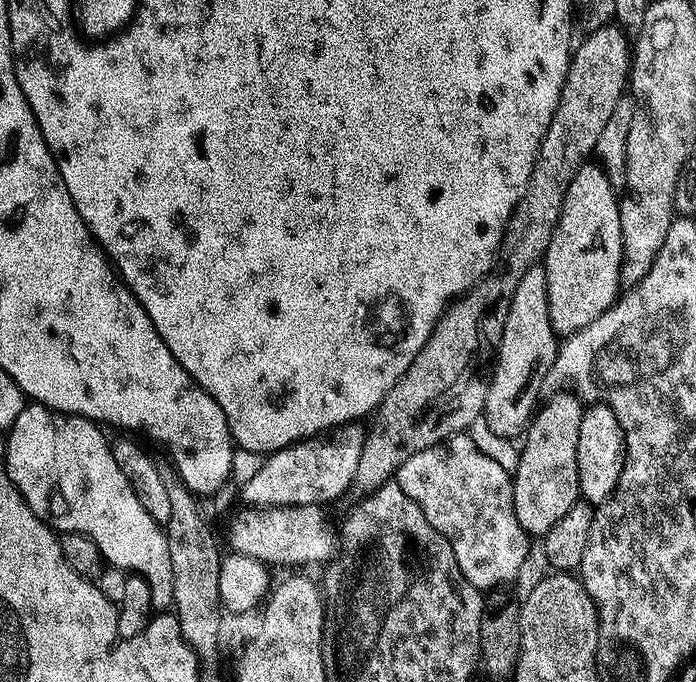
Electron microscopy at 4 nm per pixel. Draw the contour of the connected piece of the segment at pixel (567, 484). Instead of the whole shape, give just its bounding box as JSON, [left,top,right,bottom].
[511,394,585,538]

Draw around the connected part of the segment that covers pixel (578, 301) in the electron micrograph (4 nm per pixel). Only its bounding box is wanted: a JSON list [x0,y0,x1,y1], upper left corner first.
[542,162,624,338]

